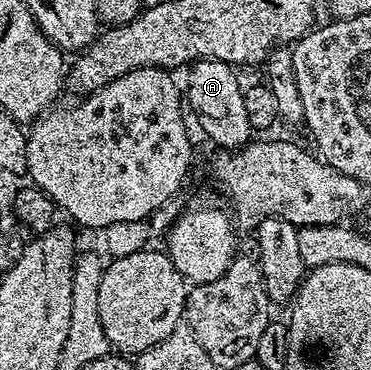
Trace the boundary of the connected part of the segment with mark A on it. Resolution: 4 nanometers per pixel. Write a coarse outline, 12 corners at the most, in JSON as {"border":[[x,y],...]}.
{"border":[[201,58],[191,64],[187,102],[226,151],[254,130],[237,70]]}

